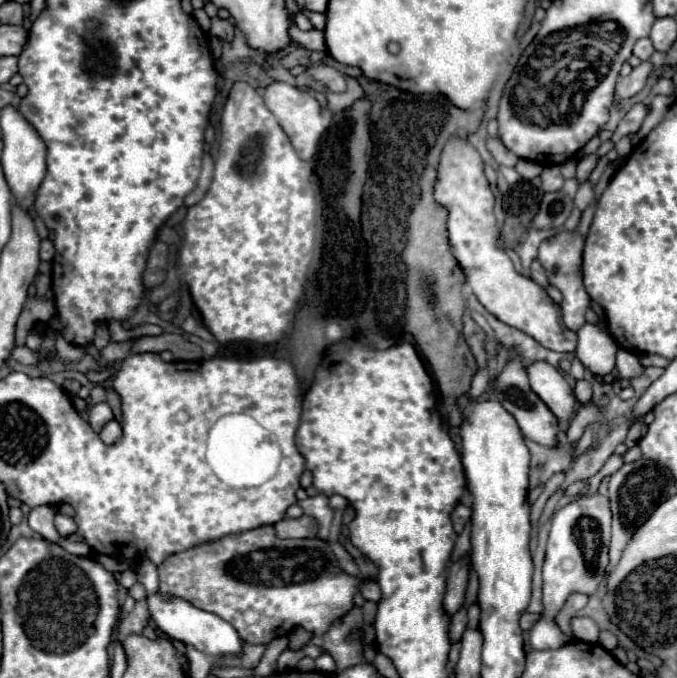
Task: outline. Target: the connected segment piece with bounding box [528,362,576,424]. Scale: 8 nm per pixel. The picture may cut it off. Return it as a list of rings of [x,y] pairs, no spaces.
[[[534,362],[528,366],[530,386],[552,410],[560,422],[570,422],[576,416],[576,398],[564,376],[548,362]]]

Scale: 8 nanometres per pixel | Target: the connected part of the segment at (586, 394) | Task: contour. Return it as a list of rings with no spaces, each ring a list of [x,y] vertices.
[[[578,380],[576,388],[574,388],[574,394],[580,402],[588,402],[592,398],[592,384],[588,380]]]

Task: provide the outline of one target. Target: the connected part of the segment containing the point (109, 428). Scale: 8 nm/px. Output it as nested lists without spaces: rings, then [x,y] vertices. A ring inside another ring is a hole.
[[[110,420],[110,422],[102,428],[102,432],[100,432],[100,438],[102,438],[104,444],[114,444],[120,436],[122,436],[122,426],[120,426],[116,420]]]

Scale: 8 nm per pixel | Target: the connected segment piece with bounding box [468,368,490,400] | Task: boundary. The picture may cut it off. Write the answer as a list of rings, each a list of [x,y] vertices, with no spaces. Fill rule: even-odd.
[[[482,368],[482,370],[478,370],[476,374],[474,374],[474,378],[472,378],[472,386],[470,386],[470,392],[468,392],[468,398],[472,400],[472,398],[478,398],[478,396],[482,396],[484,394],[484,390],[486,390],[486,386],[488,386],[488,372],[486,372],[486,368]]]

